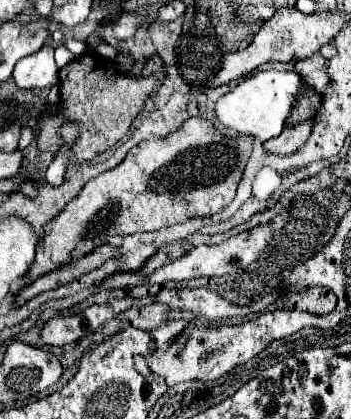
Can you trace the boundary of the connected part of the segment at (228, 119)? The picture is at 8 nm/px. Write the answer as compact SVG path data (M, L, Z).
M261 70L257 74L243 78L235 90L219 98L215 104L215 114L219 122L225 124L227 128L239 134L253 134L261 142L267 142L271 138L277 138L283 132L293 106L301 98L301 92L299 92L301 86L305 86L305 80L297 72Z

